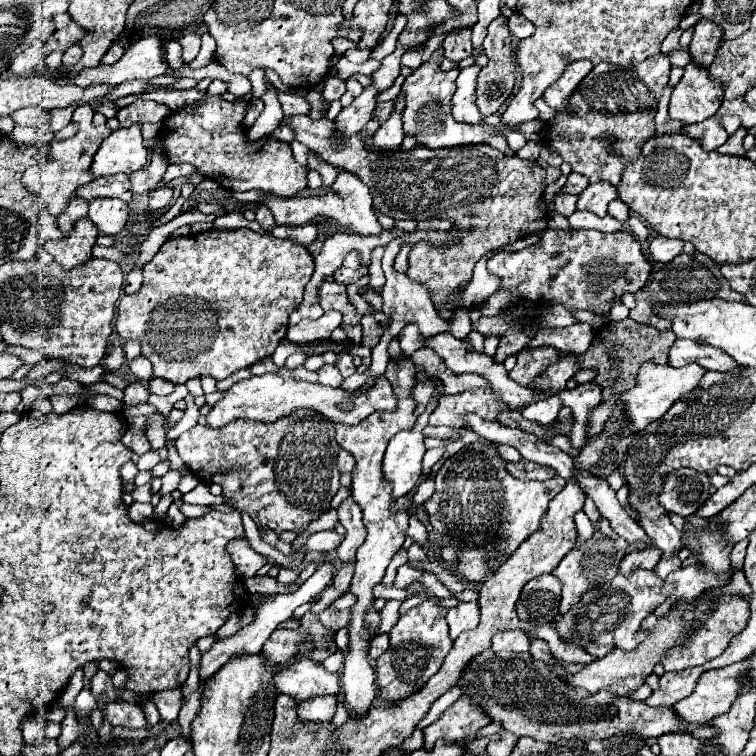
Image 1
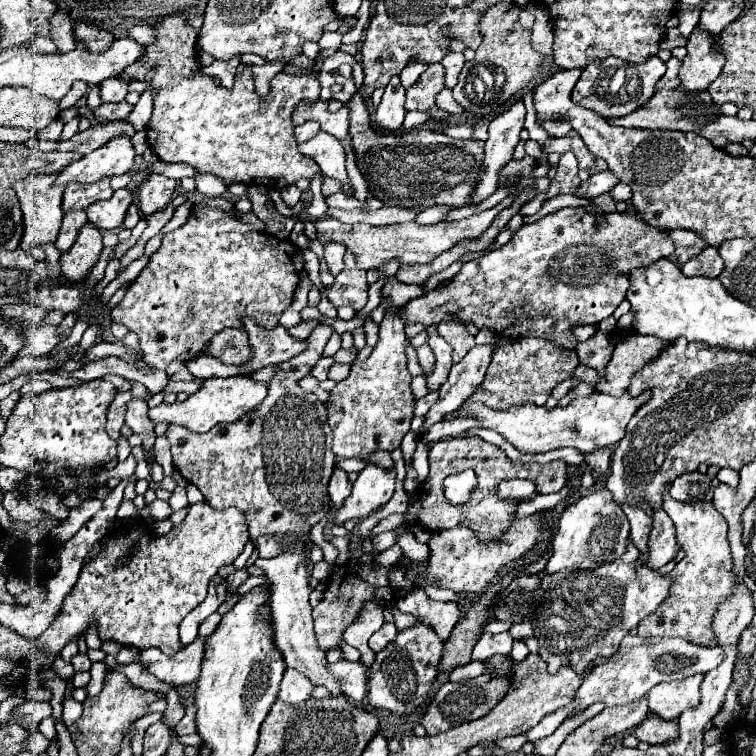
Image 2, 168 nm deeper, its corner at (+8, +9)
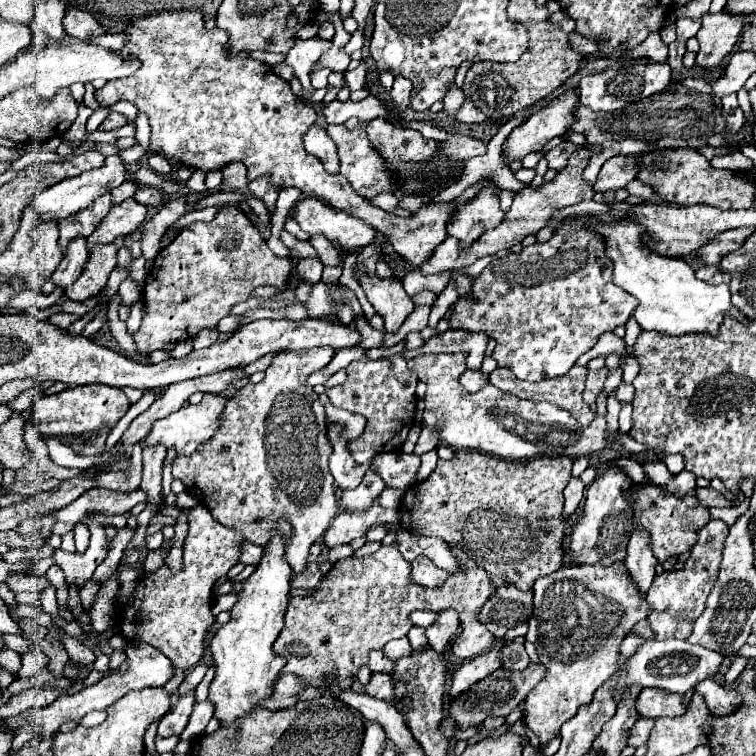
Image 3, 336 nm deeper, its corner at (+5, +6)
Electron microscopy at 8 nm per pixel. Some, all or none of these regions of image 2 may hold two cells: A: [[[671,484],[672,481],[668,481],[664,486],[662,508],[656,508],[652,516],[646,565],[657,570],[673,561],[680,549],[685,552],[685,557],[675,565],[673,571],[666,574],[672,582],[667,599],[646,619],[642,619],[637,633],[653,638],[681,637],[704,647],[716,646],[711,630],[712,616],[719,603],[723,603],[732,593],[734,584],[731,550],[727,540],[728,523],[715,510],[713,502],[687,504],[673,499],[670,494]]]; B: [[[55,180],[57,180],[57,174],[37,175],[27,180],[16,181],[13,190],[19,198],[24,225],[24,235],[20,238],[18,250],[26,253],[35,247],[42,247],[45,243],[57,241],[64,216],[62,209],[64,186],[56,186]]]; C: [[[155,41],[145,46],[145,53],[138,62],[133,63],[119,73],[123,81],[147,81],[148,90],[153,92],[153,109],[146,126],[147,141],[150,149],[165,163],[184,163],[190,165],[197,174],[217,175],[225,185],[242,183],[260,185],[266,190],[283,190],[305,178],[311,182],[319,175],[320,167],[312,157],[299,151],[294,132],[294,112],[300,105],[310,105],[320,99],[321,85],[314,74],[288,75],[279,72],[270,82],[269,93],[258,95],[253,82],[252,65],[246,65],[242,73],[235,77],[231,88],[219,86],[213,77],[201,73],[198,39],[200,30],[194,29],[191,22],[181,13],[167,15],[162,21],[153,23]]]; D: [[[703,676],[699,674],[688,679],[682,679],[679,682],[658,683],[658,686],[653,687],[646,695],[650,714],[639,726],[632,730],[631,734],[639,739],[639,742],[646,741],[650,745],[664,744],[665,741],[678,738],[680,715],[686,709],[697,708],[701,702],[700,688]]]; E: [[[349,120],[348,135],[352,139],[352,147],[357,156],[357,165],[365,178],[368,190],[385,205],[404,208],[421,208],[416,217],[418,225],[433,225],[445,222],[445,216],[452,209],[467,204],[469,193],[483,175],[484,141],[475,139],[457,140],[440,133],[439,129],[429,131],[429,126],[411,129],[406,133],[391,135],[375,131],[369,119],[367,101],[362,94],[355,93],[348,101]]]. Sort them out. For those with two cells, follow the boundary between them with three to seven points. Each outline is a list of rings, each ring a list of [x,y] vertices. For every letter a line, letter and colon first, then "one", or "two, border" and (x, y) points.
A: two, border (662, 508), (673, 524), (676, 540), (680, 548)
B: one
C: one
D: two, border (650, 714), (653, 713), (661, 718), (676, 719), (678, 721)
E: two, border (456, 206), (449, 203), (435, 203), (421, 210)

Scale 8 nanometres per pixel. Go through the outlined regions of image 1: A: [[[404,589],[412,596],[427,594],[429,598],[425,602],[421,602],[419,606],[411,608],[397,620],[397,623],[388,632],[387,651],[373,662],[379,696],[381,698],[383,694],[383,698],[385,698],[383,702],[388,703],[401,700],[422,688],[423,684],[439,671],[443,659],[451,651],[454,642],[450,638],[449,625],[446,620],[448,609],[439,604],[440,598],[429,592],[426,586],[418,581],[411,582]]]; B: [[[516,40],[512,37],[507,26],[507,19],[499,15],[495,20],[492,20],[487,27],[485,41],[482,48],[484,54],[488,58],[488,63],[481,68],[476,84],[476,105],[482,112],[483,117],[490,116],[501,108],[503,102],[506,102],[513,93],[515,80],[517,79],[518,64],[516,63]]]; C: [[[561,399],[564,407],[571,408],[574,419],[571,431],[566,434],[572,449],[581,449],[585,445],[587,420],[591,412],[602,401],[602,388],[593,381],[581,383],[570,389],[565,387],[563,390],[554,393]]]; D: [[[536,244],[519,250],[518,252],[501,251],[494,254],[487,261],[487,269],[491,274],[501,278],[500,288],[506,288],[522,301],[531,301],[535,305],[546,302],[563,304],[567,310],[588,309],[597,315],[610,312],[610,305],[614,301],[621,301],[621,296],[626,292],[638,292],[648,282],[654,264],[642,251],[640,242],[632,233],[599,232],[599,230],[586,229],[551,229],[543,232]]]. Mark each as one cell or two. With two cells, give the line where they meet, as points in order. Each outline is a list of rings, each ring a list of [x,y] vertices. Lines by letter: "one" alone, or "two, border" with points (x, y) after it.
A: one
B: one
C: one
D: one

